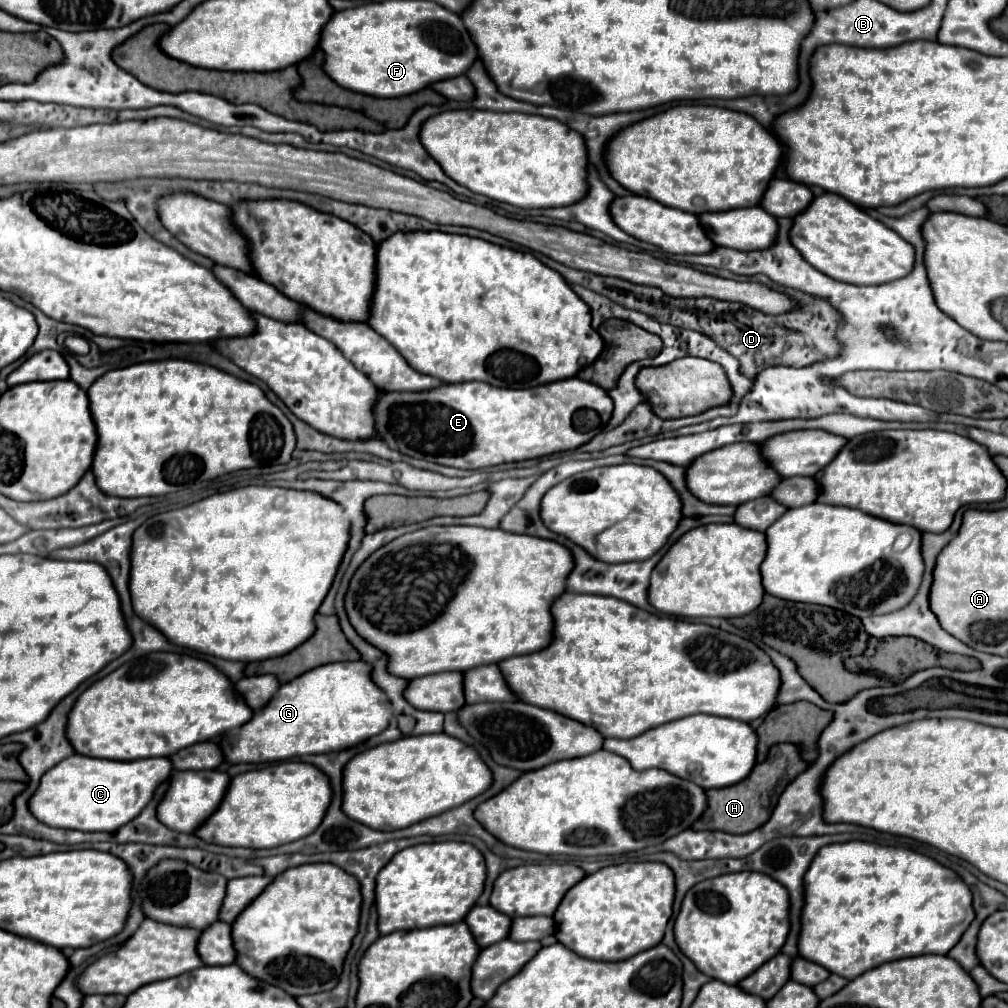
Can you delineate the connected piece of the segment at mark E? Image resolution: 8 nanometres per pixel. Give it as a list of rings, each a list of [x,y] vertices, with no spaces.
[[[568,378],[524,390],[494,388],[484,382],[462,382],[446,384],[426,392],[380,392],[374,414],[380,440],[384,440],[392,450],[444,466],[480,470],[504,462],[532,460],[564,450],[574,450],[590,442],[606,428],[612,408],[614,404],[608,390],[580,378]]]

